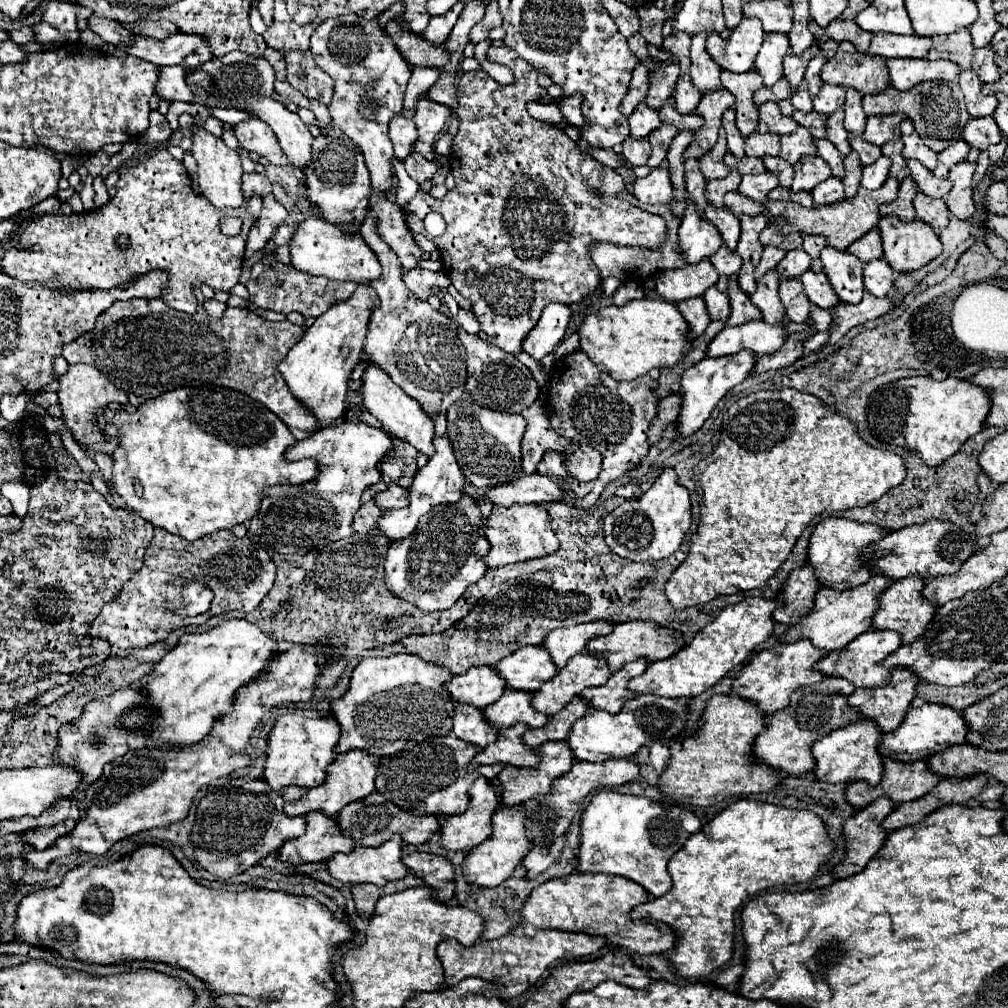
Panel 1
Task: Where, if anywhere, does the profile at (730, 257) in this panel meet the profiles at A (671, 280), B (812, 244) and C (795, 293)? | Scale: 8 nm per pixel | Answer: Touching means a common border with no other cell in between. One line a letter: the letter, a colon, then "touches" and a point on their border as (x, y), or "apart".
A: touches (715, 268)
B: apart
C: apart

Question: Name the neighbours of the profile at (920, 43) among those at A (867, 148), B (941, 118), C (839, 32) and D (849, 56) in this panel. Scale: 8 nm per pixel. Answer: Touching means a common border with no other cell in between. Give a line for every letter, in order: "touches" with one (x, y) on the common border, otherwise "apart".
A: apart
B: apart
C: touches (870, 42)
D: touches (877, 54)

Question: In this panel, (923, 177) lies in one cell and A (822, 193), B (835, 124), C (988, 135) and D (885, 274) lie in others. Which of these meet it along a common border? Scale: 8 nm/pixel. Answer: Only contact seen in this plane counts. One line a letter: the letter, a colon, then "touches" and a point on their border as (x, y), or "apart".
A: apart
B: apart
C: apart
D: apart

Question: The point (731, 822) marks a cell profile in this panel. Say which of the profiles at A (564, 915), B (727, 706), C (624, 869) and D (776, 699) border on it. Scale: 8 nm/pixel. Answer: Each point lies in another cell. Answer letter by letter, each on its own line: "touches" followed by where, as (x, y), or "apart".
A: touches (653, 921)
B: touches (740, 797)
C: touches (668, 862)
D: apart

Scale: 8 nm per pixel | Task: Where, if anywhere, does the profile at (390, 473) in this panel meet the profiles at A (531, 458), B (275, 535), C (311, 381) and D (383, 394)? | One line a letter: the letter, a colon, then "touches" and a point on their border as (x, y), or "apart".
A: apart
B: touches (393, 447)
C: apart
D: touches (408, 443)

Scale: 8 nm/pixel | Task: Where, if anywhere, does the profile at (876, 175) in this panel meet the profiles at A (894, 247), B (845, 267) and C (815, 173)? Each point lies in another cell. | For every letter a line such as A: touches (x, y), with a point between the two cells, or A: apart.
A: apart
B: apart
C: apart

